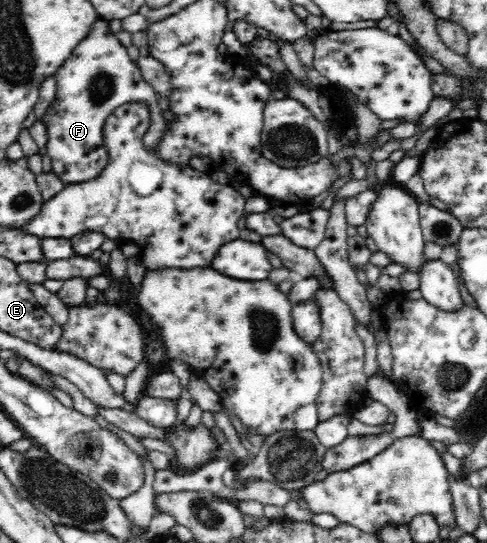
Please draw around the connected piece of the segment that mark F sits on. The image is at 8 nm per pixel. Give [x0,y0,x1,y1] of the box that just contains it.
[42,19,167,184]

